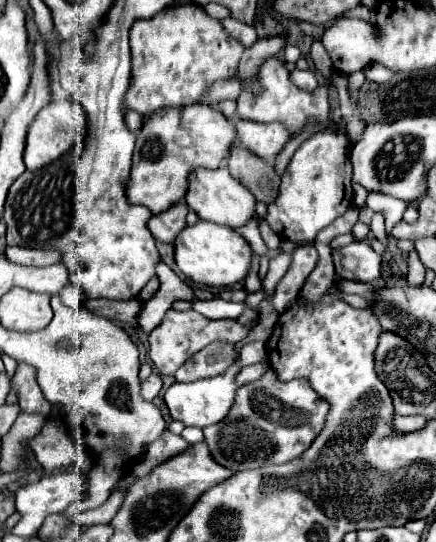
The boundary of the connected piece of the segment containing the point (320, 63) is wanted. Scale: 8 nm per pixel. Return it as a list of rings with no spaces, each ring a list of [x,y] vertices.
[[[313,42],[313,46],[311,46],[311,60],[313,60],[315,68],[317,68],[325,78],[329,78],[329,76],[333,74],[333,62],[331,62],[331,58],[329,58],[329,54],[327,54],[327,50],[323,48],[321,42]]]

